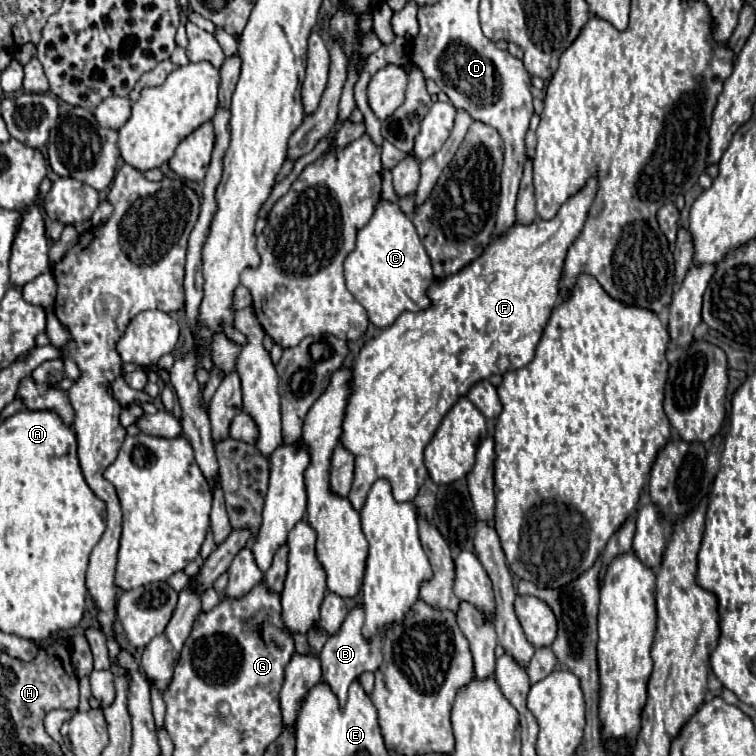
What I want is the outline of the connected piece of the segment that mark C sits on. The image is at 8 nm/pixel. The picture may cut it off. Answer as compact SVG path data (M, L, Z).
M379 200L371 220L357 232L355 250L345 258L345 280L349 292L367 310L377 328L391 326L405 310L423 310L429 306L427 288L435 280L431 260L415 232L413 222L395 202Z

